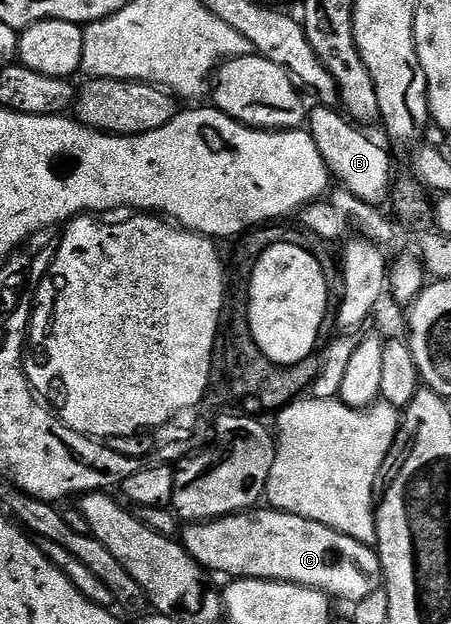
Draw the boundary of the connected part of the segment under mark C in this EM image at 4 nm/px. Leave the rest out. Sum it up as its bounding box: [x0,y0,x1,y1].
[179,509,382,605]

